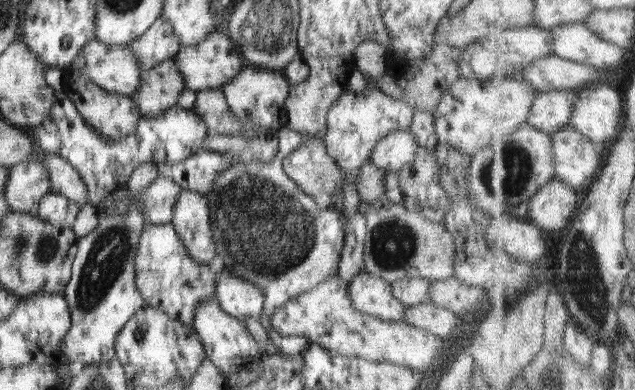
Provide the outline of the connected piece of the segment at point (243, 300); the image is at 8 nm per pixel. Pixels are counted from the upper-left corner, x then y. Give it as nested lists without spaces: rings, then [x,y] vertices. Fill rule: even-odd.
[[[227,268],[223,269],[215,294],[220,307],[242,323],[249,317],[258,317],[265,304],[259,285],[234,275]]]

